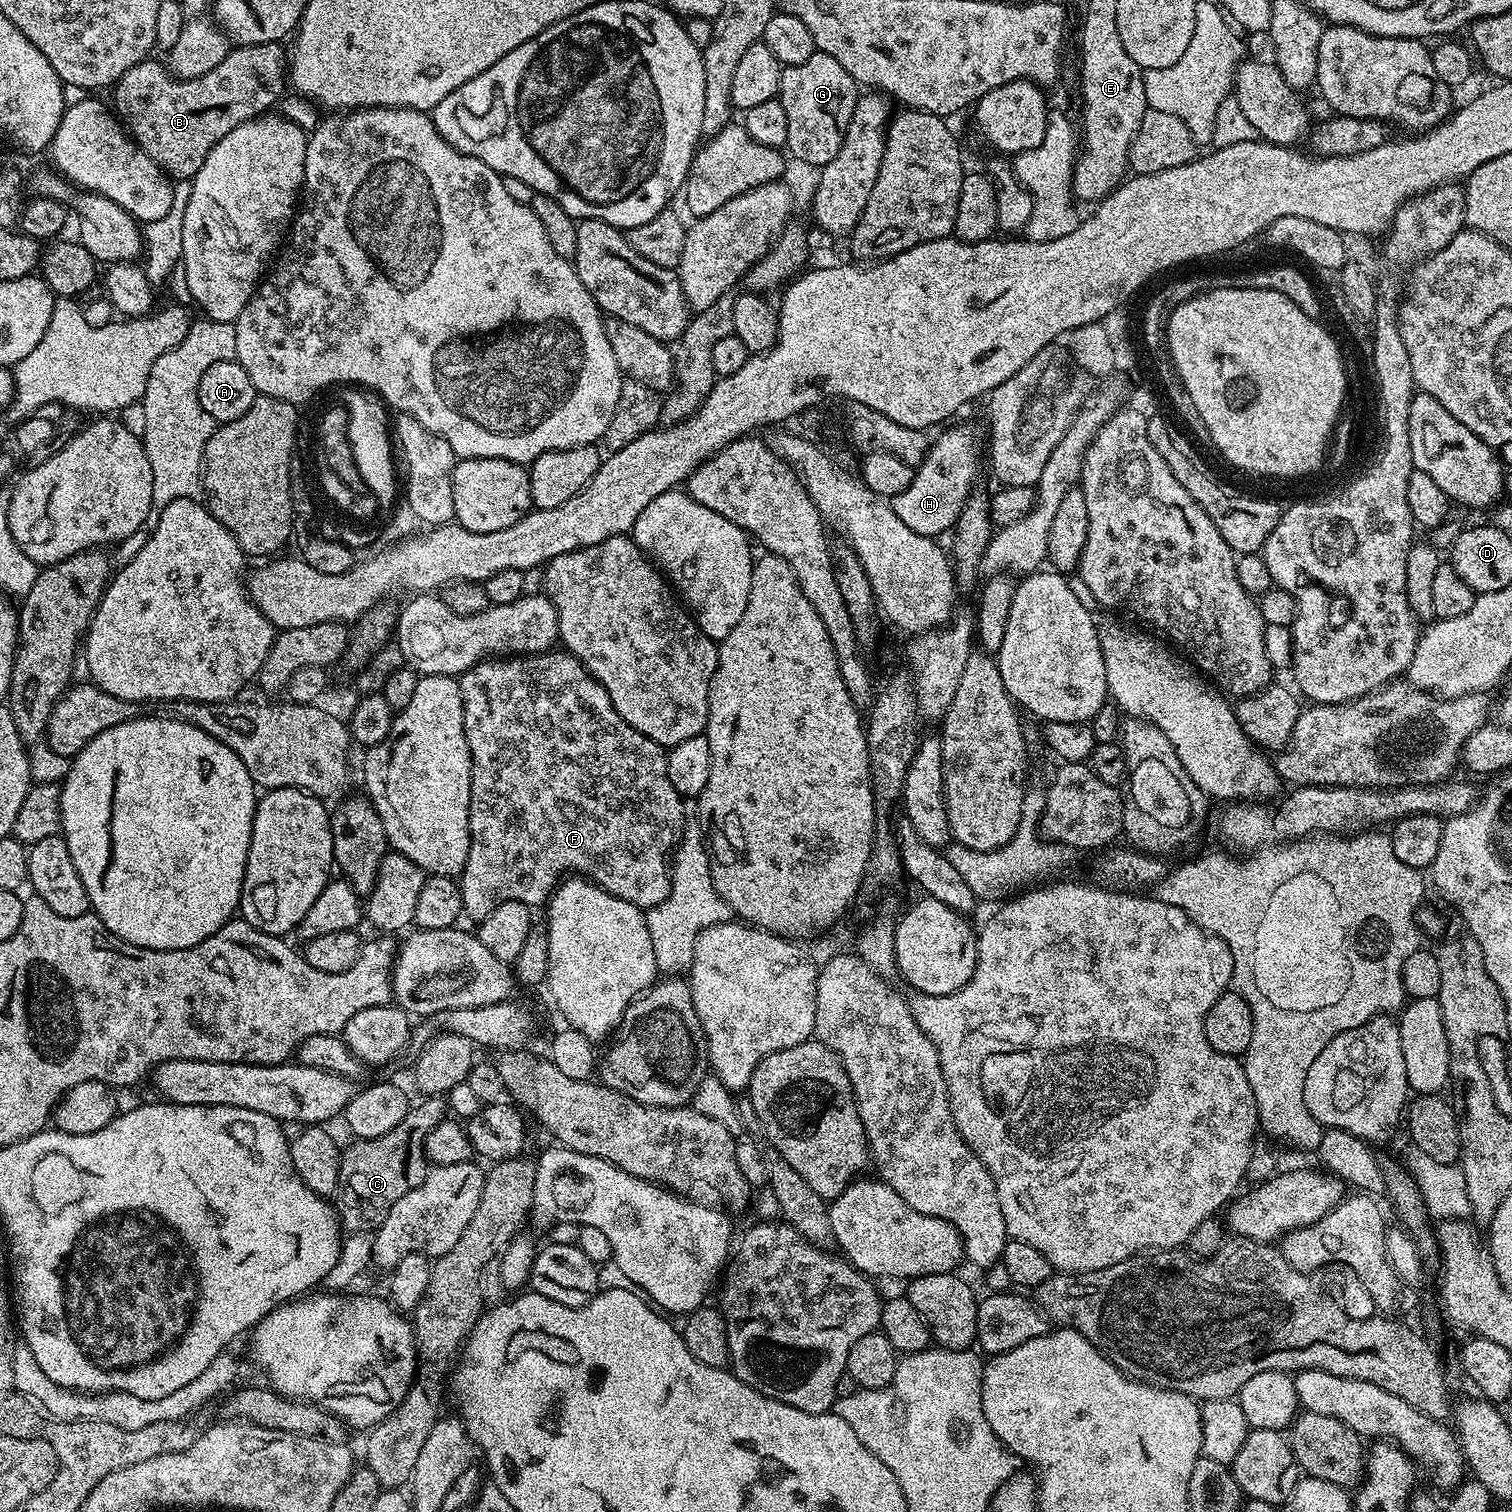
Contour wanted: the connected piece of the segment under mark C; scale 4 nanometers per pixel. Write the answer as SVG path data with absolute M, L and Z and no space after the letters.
M424 1096L421 1104L413 1103L408 1109L406 1118L394 1126L394 1130L389 1130L382 1134L382 1138L370 1138L369 1140L356 1140L349 1148L345 1147L340 1153L340 1182L338 1185L338 1196L344 1199L344 1212L339 1213L340 1223L348 1232L367 1232L380 1227L384 1220L384 1215L398 1202L398 1198L403 1198L414 1190L414 1186L422 1186L426 1174L430 1171L430 1165L424 1153L424 1143L426 1134L438 1126L446 1118L446 1100L441 1096Z

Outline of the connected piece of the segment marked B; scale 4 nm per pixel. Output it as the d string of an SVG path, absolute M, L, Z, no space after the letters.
M283 43L241 44L229 50L214 70L206 70L206 74L189 80L179 80L156 58L143 60L138 66L130 66L130 70L116 81L110 92L110 104L128 135L168 177L173 181L191 180L198 170L202 170L206 154L218 141L226 138L230 130L271 109L268 107L283 94L284 84L286 88L286 48Z

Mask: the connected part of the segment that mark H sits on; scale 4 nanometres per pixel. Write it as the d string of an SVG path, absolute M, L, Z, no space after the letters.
M955 424L948 426L953 426L953 428L945 427L943 429L945 432L937 440L935 437L931 441L926 458L912 473L910 486L906 486L906 490L902 490L890 498L894 514L898 514L899 520L905 526L910 526L910 530L914 530L914 534L940 538L943 532L951 533L958 522L959 515L962 514L962 508L965 506L968 496L974 492L972 483L975 482L976 471L980 468L980 456L976 453L976 447L980 444L980 432L972 424Z

